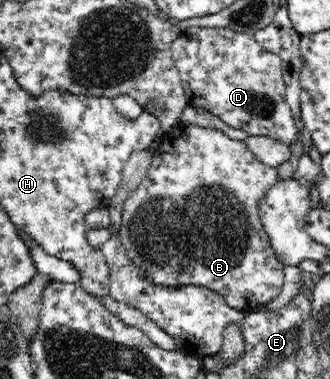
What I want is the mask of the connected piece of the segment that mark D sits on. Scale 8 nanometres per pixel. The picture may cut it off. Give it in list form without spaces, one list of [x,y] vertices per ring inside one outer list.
[[[194,26],[178,34],[178,38],[174,39],[170,46],[170,52],[188,98],[188,105],[208,111],[224,124],[243,130],[248,136],[270,136],[286,146],[296,142],[298,129],[285,97],[282,59],[277,54],[264,50],[253,35],[230,28]]]

